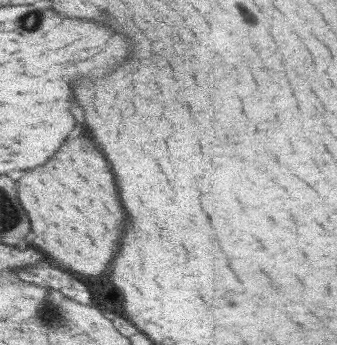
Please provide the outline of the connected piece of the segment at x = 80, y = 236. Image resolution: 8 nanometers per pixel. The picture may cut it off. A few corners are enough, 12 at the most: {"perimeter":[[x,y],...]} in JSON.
{"perimeter":[[82,129],[16,193],[55,267],[98,277],[124,213]]}

